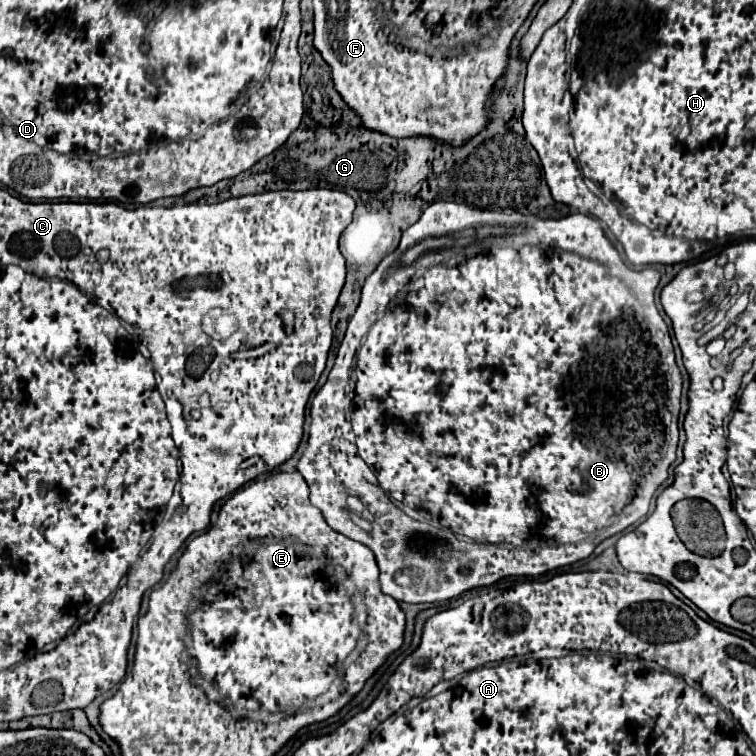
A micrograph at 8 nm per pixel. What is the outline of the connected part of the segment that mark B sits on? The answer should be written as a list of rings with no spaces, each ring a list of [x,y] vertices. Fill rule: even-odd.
[[[434,201],[424,209],[420,219],[402,233],[400,245],[390,255],[386,255],[386,259],[382,259],[382,263],[378,263],[374,273],[370,273],[364,281],[360,305],[348,323],[346,335],[340,343],[328,381],[312,399],[308,447],[304,449],[296,465],[296,469],[302,473],[302,477],[308,483],[310,503],[322,511],[326,523],[334,531],[358,543],[364,543],[374,551],[380,567],[380,585],[386,595],[404,603],[436,603],[436,601],[452,599],[474,587],[492,585],[504,577],[537,578],[542,573],[586,559],[600,541],[616,533],[622,533],[624,529],[628,529],[648,513],[652,495],[668,479],[668,469],[676,459],[678,413],[680,413],[680,393],[682,393],[682,375],[674,361],[674,347],[670,341],[670,333],[654,305],[654,291],[658,287],[658,281],[660,281],[660,273],[654,267],[646,267],[642,271],[634,271],[626,267],[616,247],[604,235],[600,223],[584,213],[572,213],[562,219],[540,219],[536,215],[478,211],[462,203]],[[490,227],[500,229],[502,235],[490,235]],[[430,237],[444,237],[448,239],[448,245],[444,249],[420,253],[408,265],[398,263],[408,249],[420,245]],[[426,263],[428,265],[438,263],[438,265],[424,267],[426,271],[420,271],[420,267]],[[380,311],[384,311],[384,315],[376,319]],[[366,481],[382,487],[390,503],[398,507],[396,525],[378,525],[378,521],[374,521],[372,529],[364,531],[360,525],[352,521],[352,513],[346,509],[346,497],[358,495],[358,483],[366,483]],[[422,512],[432,517],[430,521],[438,529],[438,543],[434,545],[434,551],[418,555],[418,547],[414,547],[414,535],[418,535],[418,523],[414,521],[420,521]]]

